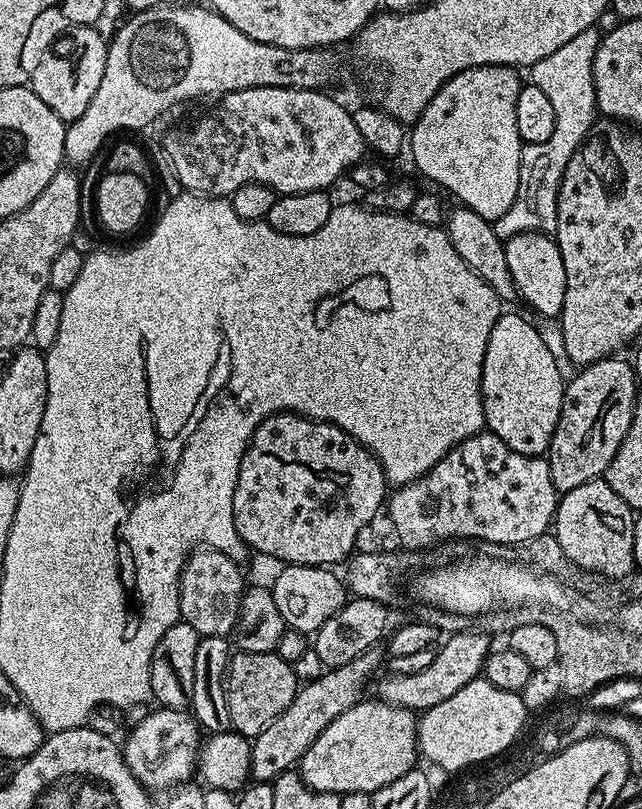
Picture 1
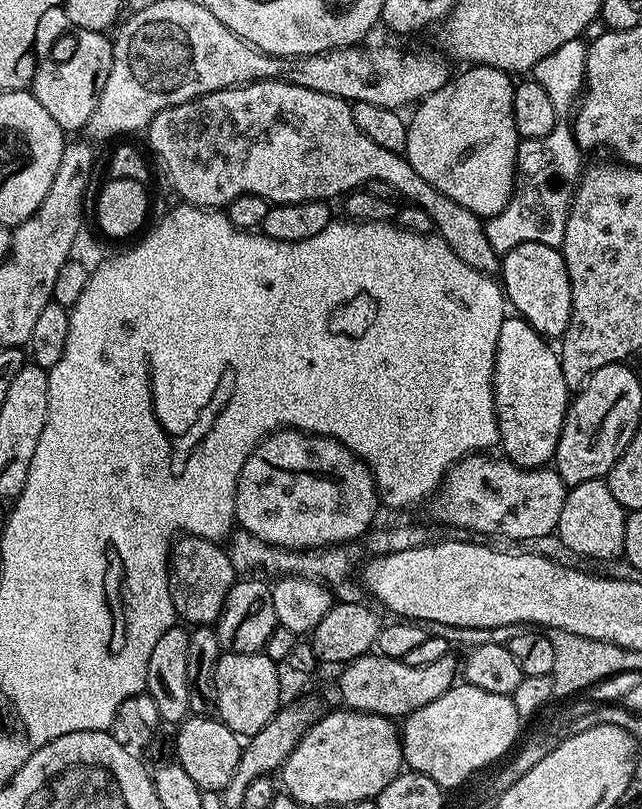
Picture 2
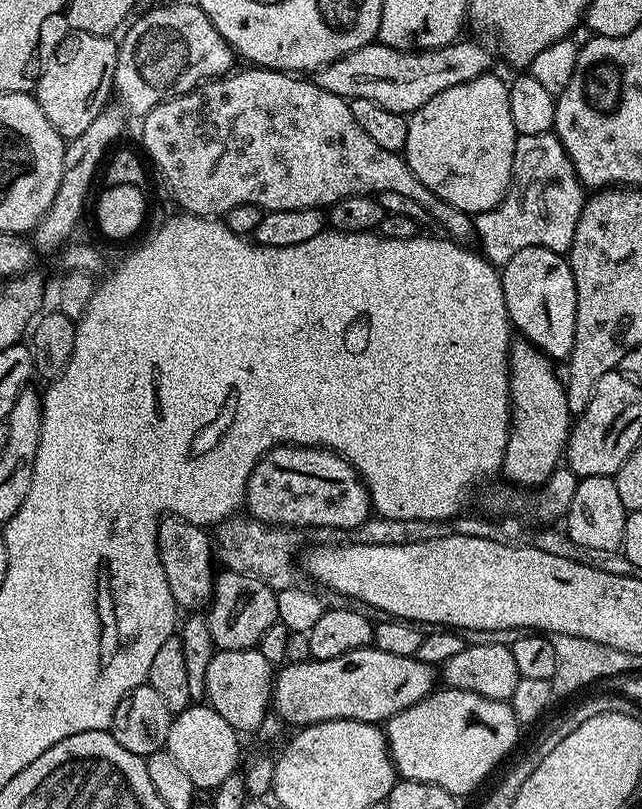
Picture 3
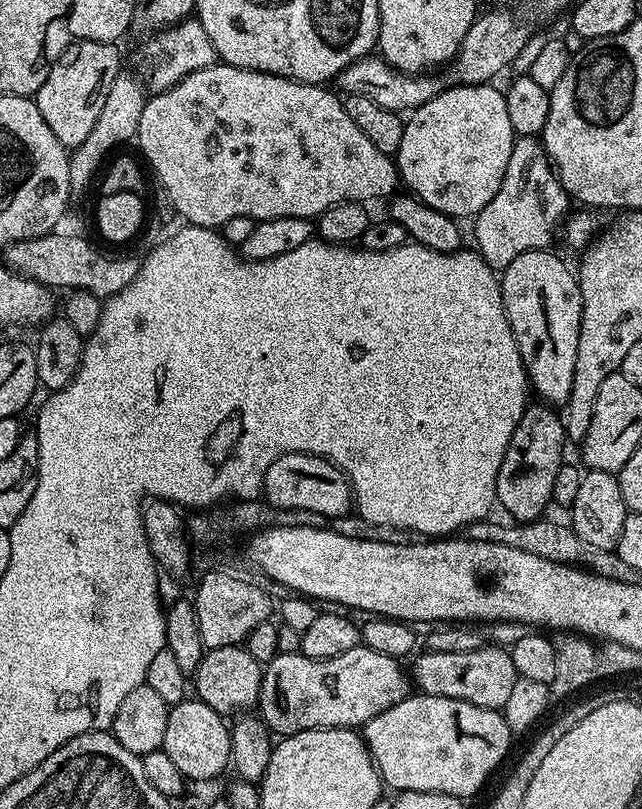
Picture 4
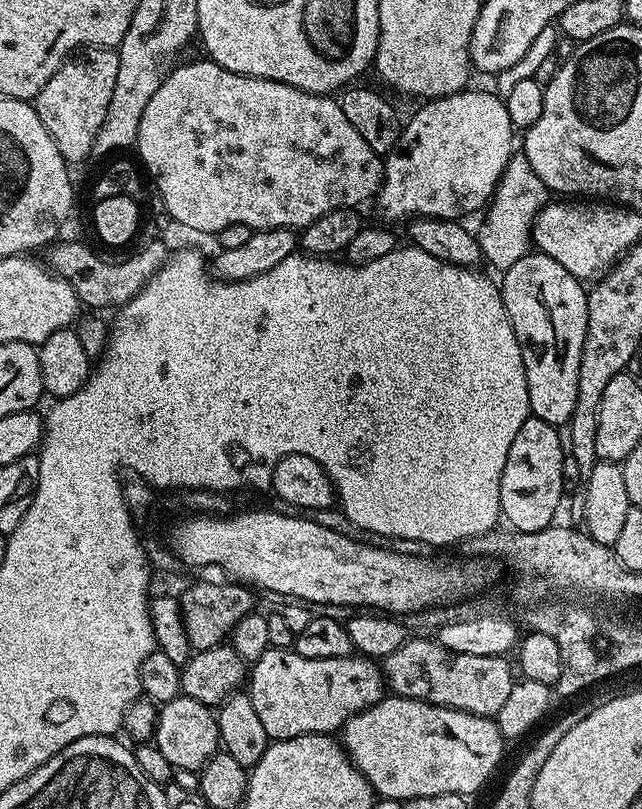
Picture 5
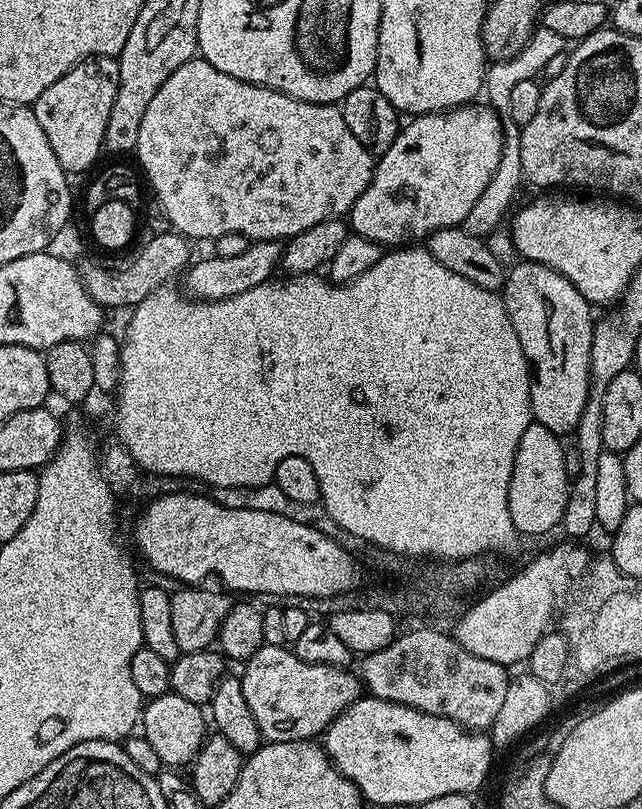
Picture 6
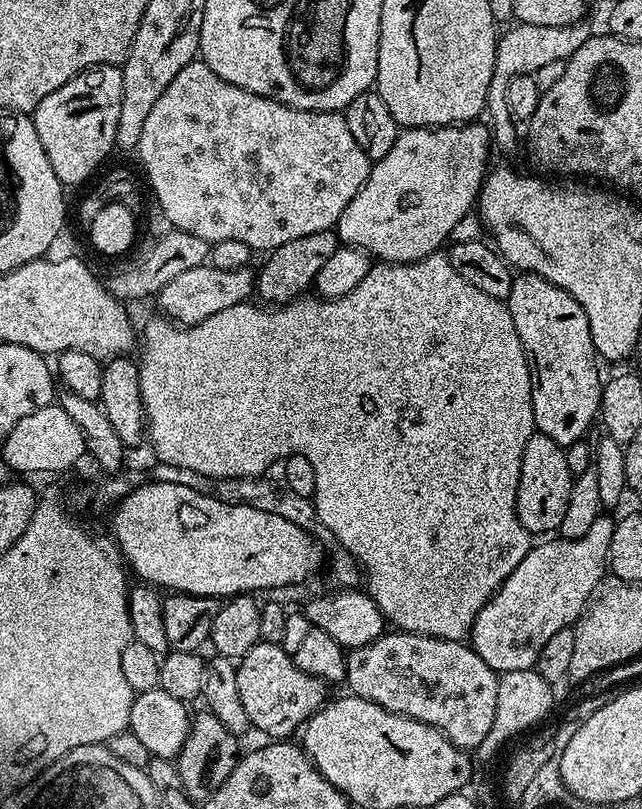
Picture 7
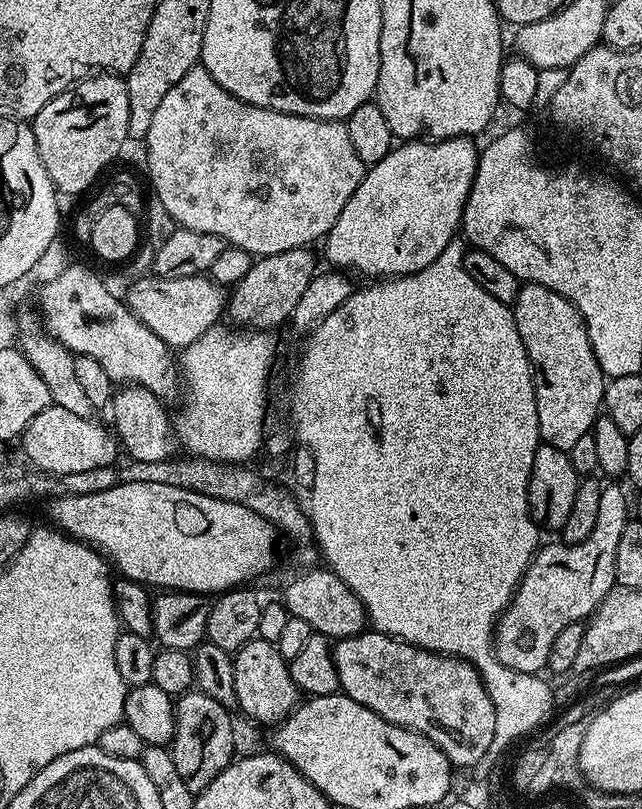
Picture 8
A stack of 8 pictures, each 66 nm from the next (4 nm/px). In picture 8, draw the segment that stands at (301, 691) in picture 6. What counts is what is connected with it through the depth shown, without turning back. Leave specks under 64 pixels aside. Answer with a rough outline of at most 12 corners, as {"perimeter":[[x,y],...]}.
{"perimeter":[[259,638],[234,654],[236,703],[275,726],[302,693],[276,645]]}

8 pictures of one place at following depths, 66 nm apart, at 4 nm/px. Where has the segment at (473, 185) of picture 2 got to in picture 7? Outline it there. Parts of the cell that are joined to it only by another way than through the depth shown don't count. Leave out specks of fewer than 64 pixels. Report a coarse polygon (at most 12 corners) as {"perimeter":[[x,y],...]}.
{"perimeter":[[480,122],[403,129],[334,229],[385,264],[439,253],[490,171]]}

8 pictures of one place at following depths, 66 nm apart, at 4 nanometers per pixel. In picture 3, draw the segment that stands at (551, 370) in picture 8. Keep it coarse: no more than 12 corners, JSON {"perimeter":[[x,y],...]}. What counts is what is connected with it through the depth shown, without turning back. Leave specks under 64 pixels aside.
{"perimeter":[[518,250],[500,281],[513,329],[549,360],[574,346],[567,259]]}

